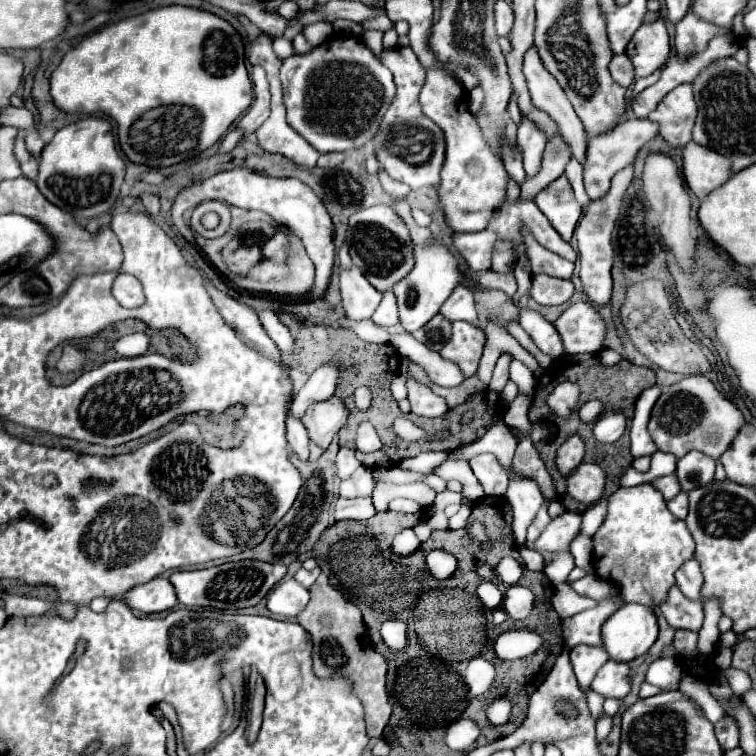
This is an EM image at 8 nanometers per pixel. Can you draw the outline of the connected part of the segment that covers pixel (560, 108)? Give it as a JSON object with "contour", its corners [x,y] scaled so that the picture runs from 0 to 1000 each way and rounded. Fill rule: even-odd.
{"contour":[[[700,63],[700,69],[697,69],[694,77],[692,77],[692,98],[694,98],[694,103],[697,103],[697,116],[700,116],[700,122],[702,122],[705,138],[708,138],[713,146],[718,146],[721,151],[726,151],[726,153],[739,164],[739,175],[742,175],[742,180],[750,185],[750,190],[758,196],[758,206],[761,206],[763,212],[774,209],[774,188],[776,188],[779,183],[774,183],[774,172],[771,172],[771,167],[769,167],[769,159],[763,156],[755,135],[750,132],[747,119],[742,119],[739,108],[721,93],[721,87],[716,85],[716,79],[710,77],[710,69],[708,69],[705,63]]]}

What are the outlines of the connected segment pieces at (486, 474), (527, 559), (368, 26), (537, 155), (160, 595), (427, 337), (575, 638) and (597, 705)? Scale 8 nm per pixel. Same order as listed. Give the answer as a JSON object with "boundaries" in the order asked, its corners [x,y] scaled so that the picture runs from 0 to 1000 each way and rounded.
{"boundaries":[[[[634,601],[620,608],[623,622],[631,635],[642,646],[642,653],[648,657],[665,656],[673,640],[672,627],[663,622],[657,606],[652,601]]],[[[689,722],[689,725],[687,725],[687,733],[689,733],[689,738],[692,738],[697,754],[718,757],[718,735],[716,735],[713,730],[702,730],[702,728],[697,728],[697,725]]],[[[504,19],[504,21],[496,21],[496,24],[480,26],[478,34],[480,34],[480,40],[515,40],[515,37],[520,37],[520,29],[509,19]]],[[[689,156],[687,164],[687,175],[684,175],[684,190],[692,196],[692,217],[694,217],[694,228],[700,233],[705,233],[713,222],[716,214],[716,204],[718,204],[724,184],[718,172],[713,167],[708,167],[700,156]]],[[[202,765],[194,772],[187,772],[165,786],[165,796],[192,812],[218,810],[234,799],[231,778],[221,765]]],[[[578,415],[557,437],[552,437],[552,442],[546,442],[546,444],[557,455],[565,455],[570,463],[581,466],[589,458],[589,452],[594,452],[594,442],[597,442],[597,426],[589,423],[583,415]]],[[[792,796],[790,804],[771,807],[761,812],[758,817],[745,817],[742,820],[742,836],[747,844],[747,852],[753,857],[763,852],[779,852],[779,854],[792,854],[792,841],[795,841],[795,825],[816,807],[811,796]]],[[[779,913],[779,918],[776,918],[776,931],[779,931],[779,939],[782,939],[782,944],[784,944],[787,952],[795,950],[795,942],[798,942],[798,926],[800,926],[800,923],[795,923],[792,918],[787,918],[784,913]]]]}

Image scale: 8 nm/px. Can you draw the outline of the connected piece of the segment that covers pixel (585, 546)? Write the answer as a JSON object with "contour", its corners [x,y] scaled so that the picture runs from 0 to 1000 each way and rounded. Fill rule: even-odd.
{"contour":[[[763,709],[755,717],[755,733],[761,738],[761,749],[769,754],[782,754],[784,746],[784,725],[779,709]]]}

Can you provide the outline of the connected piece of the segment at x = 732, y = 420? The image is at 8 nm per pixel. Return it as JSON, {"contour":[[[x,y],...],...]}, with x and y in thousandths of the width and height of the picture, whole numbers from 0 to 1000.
{"contour":[[[919,495],[885,511],[872,524],[861,545],[858,577],[874,598],[888,598],[896,606],[911,595],[925,595],[940,606],[951,606],[983,563],[985,556],[980,542],[962,529],[938,500]]]}

